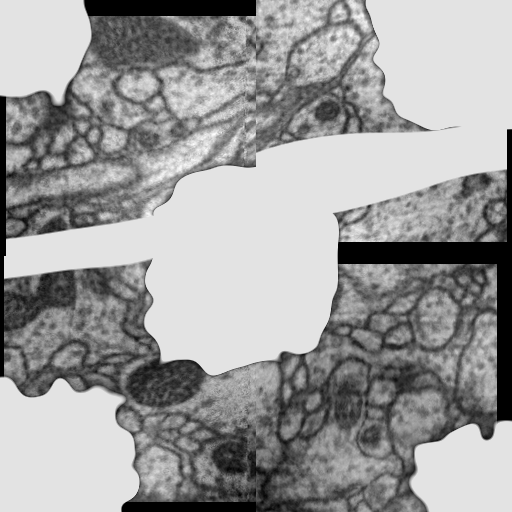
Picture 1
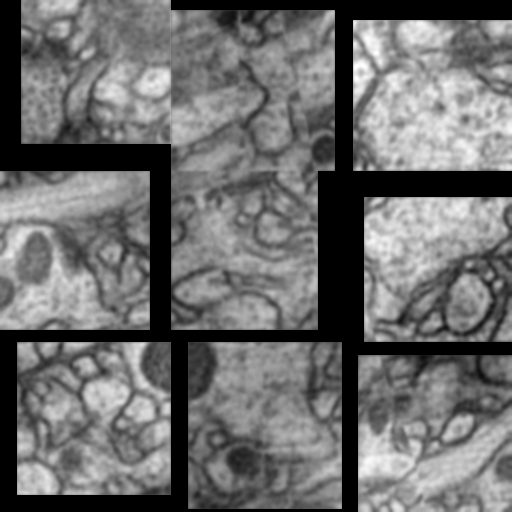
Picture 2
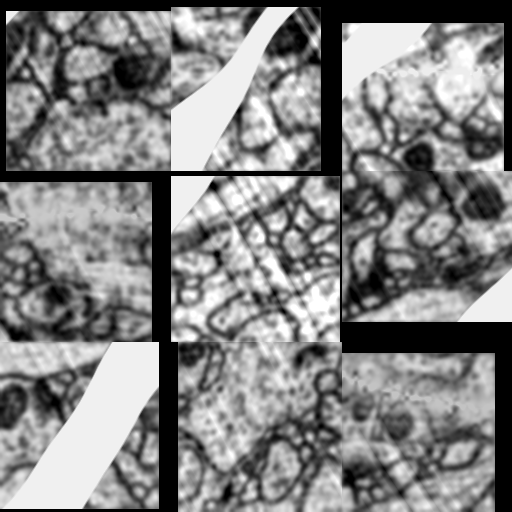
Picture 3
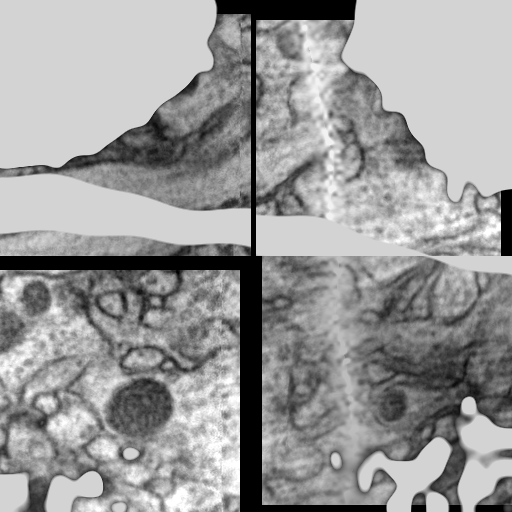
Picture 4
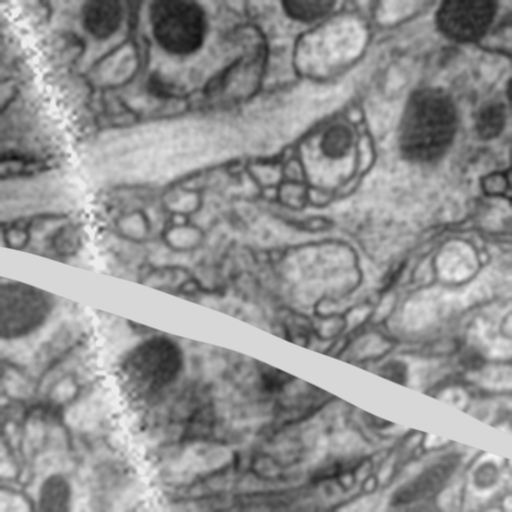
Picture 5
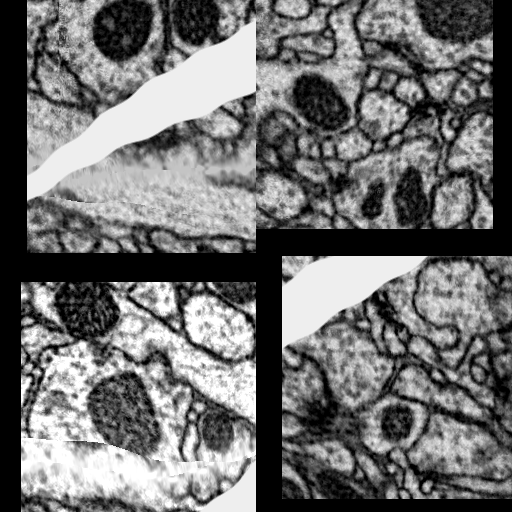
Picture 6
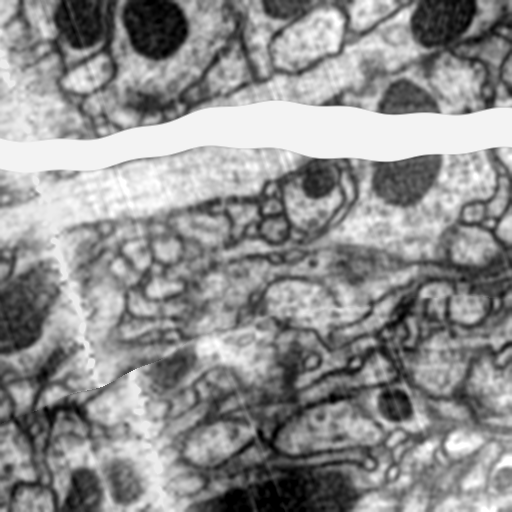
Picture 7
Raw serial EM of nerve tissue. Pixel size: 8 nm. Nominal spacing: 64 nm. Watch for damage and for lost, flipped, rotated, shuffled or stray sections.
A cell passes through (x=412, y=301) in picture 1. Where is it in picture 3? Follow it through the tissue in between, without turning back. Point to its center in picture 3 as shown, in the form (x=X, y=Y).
(x=238, y=482)

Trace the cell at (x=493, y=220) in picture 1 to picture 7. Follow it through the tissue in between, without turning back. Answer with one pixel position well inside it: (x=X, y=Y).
(x=474, y=214)

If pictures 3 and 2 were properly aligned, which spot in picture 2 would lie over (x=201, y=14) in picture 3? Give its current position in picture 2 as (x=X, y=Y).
(x=243, y=40)

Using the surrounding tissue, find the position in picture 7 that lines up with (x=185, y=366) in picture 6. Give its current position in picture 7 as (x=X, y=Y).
(x=346, y=73)

